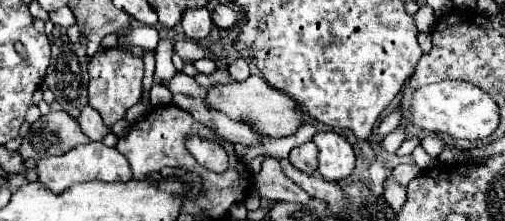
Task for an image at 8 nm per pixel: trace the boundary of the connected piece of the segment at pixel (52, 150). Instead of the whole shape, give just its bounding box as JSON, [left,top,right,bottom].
[20,110,88,160]

